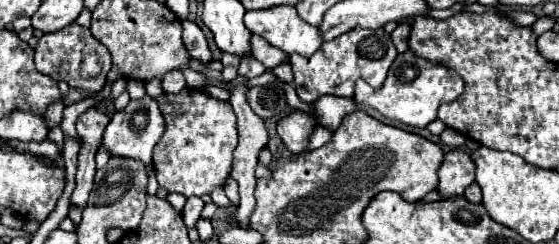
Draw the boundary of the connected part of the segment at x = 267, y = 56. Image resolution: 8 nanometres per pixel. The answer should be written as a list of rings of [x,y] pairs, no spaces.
[[[251,35],[251,53],[257,61],[261,61],[269,69],[279,65],[287,57],[281,49],[275,49],[271,43],[263,41],[263,37],[259,35]]]

